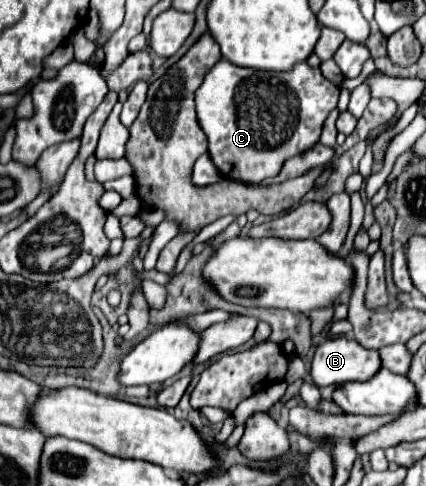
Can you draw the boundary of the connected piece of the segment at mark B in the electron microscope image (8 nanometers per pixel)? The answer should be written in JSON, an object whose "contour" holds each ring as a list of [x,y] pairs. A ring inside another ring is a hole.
{"contour":[[[347,337],[325,339],[313,355],[311,379],[317,387],[343,385],[347,381],[367,381],[381,369],[377,351],[361,347]]]}

